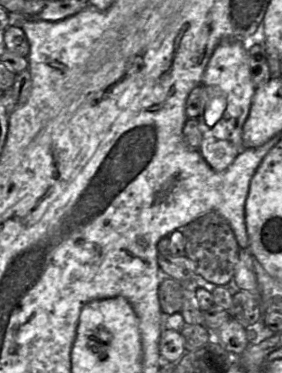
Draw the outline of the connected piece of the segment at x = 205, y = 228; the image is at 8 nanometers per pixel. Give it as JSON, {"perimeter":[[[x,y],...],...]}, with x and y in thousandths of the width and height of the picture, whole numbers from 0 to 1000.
{"perimeter":[[[741,571],[699,584],[642,619],[656,638],[652,686],[677,700],[688,727],[748,761],[738,764],[738,780],[752,783],[770,767],[823,764],[851,662],[809,592],[766,571]]]}

